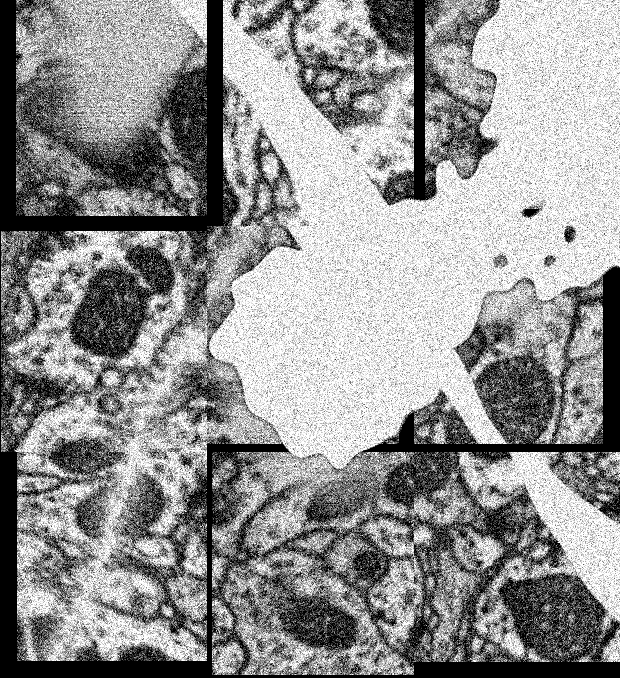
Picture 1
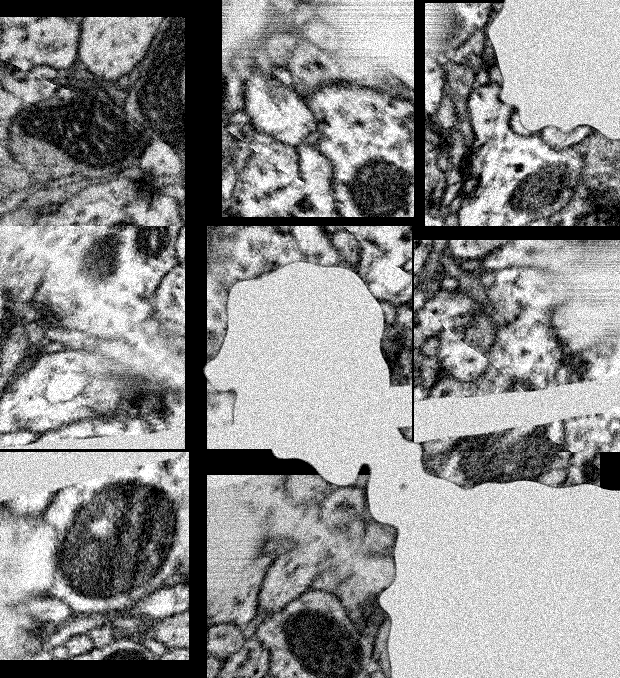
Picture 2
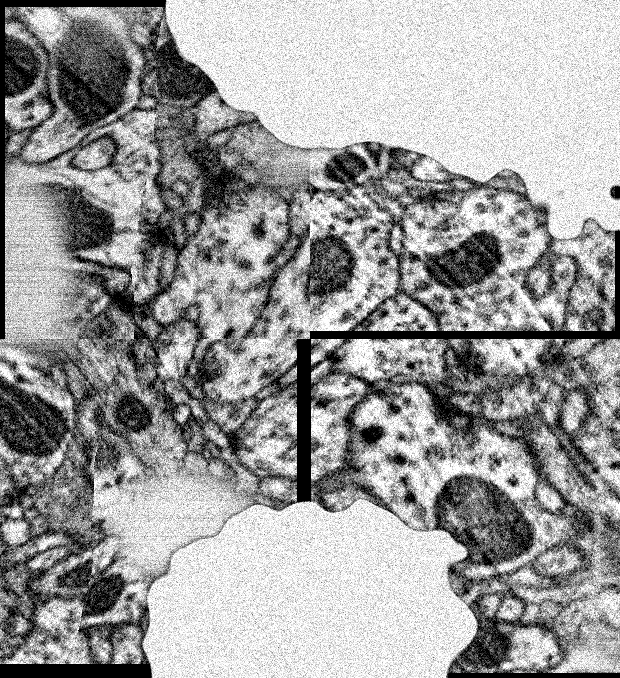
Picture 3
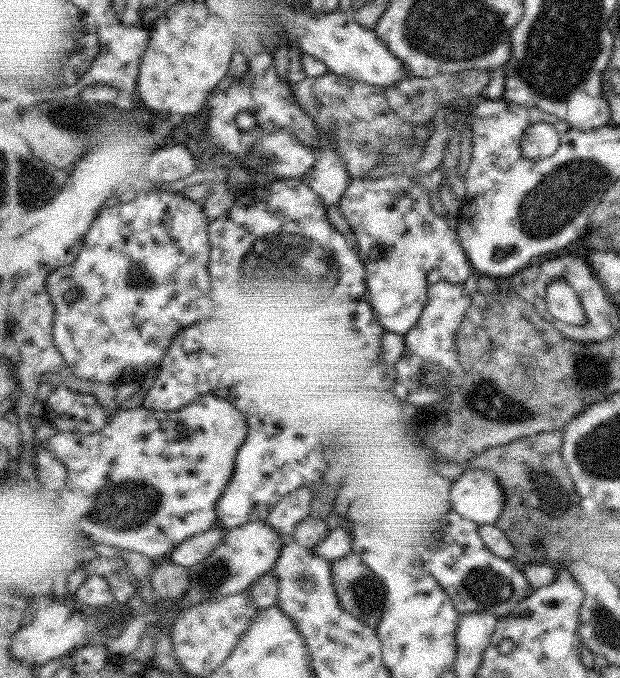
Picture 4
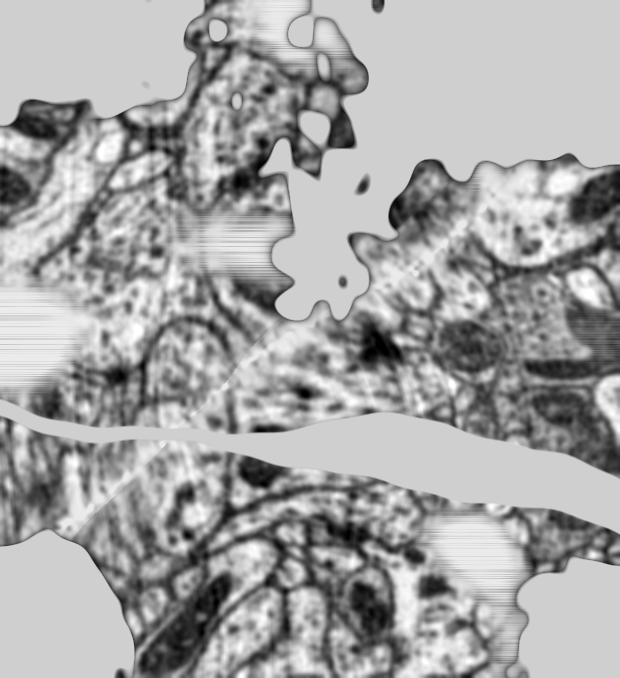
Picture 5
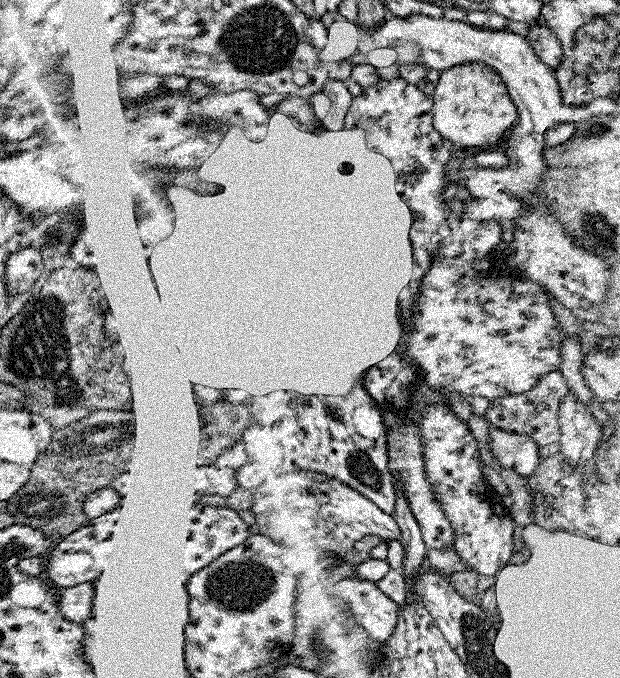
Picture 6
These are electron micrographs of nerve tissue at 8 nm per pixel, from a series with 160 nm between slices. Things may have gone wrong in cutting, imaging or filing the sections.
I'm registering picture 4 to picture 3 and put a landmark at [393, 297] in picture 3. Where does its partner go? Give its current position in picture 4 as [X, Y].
[207, 308]

